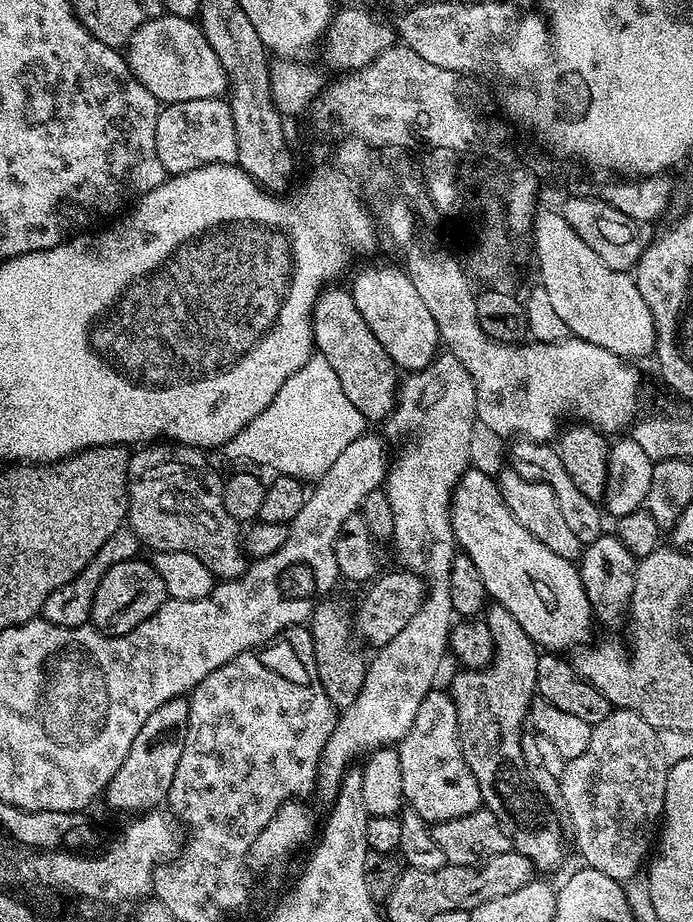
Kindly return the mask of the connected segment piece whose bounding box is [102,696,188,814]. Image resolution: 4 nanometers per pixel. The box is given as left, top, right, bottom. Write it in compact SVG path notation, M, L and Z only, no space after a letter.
M183 696L170 702L162 702L134 737L126 762L118 766L114 778L105 786L102 800L116 812L143 814L159 809L167 801L170 782L174 782L174 770L178 770L178 758L182 758L184 735L188 725L188 702Z

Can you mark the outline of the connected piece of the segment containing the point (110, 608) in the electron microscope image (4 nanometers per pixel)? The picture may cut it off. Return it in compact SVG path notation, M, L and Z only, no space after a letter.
M147 559L118 562L110 566L110 570L106 570L106 574L102 576L102 582L98 582L98 594L94 594L91 627L106 636L125 636L130 634L130 630L146 622L146 618L157 612L167 599L169 594L166 586Z

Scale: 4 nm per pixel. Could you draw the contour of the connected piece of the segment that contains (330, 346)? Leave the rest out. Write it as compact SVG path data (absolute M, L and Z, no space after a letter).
M328 286L321 291L312 311L312 342L315 351L338 374L342 391L350 403L364 416L365 421L383 422L396 407L398 369L396 363L382 350L382 342L374 338L374 330L366 326L366 318L354 306L354 298L347 287Z

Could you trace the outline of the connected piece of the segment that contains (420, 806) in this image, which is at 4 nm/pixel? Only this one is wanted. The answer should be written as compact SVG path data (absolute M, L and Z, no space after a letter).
M433 690L422 698L422 706L418 706L418 714L414 714L414 722L401 739L398 751L407 807L423 820L439 822L458 818L481 807L478 782L470 766L466 766L466 758L460 749L456 707L447 691Z

